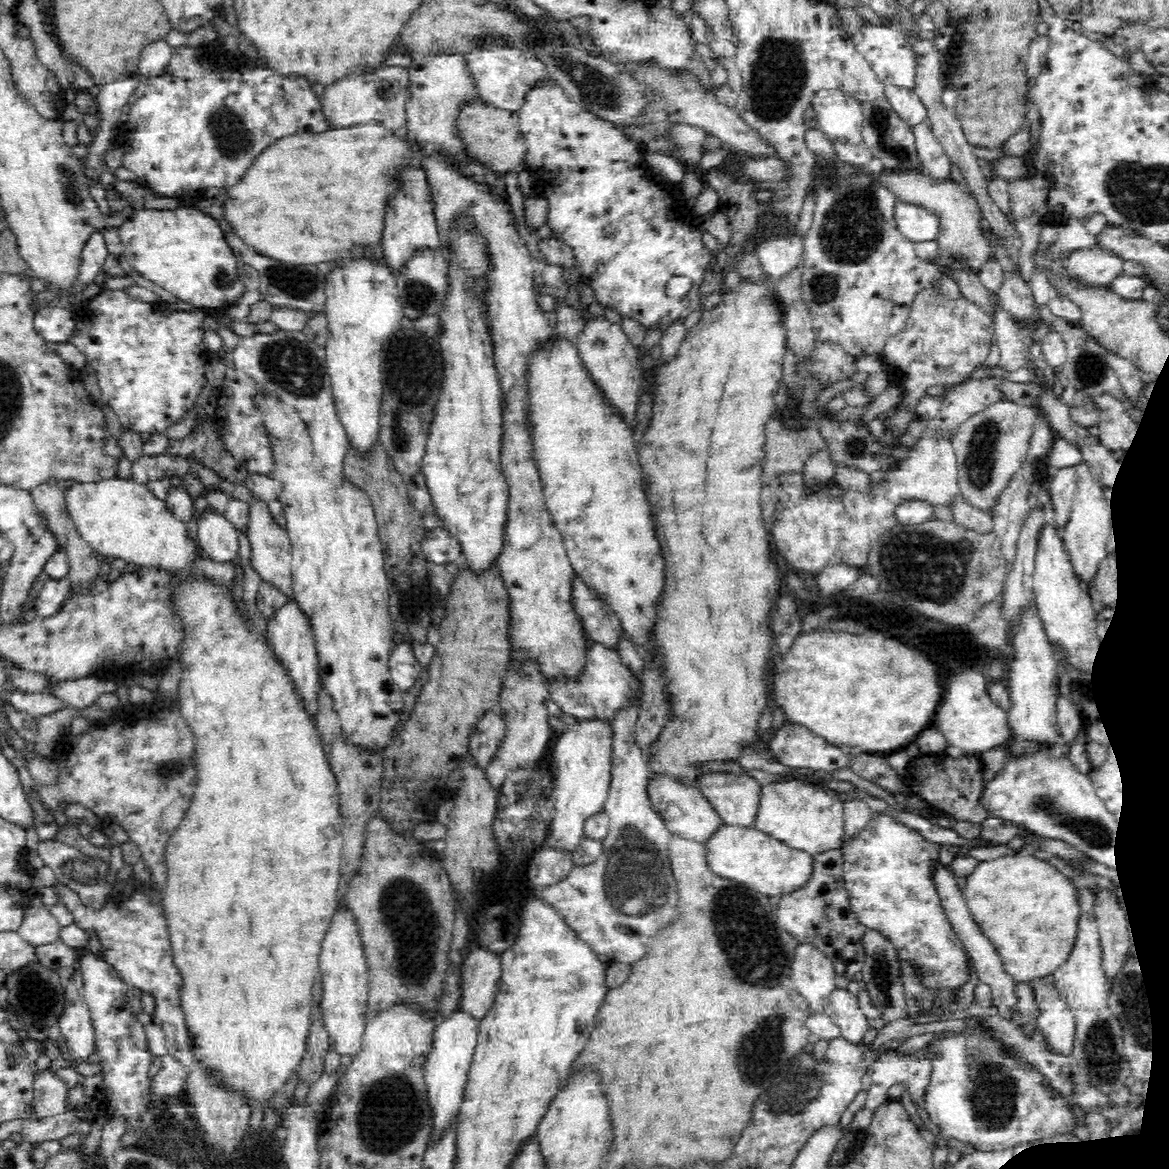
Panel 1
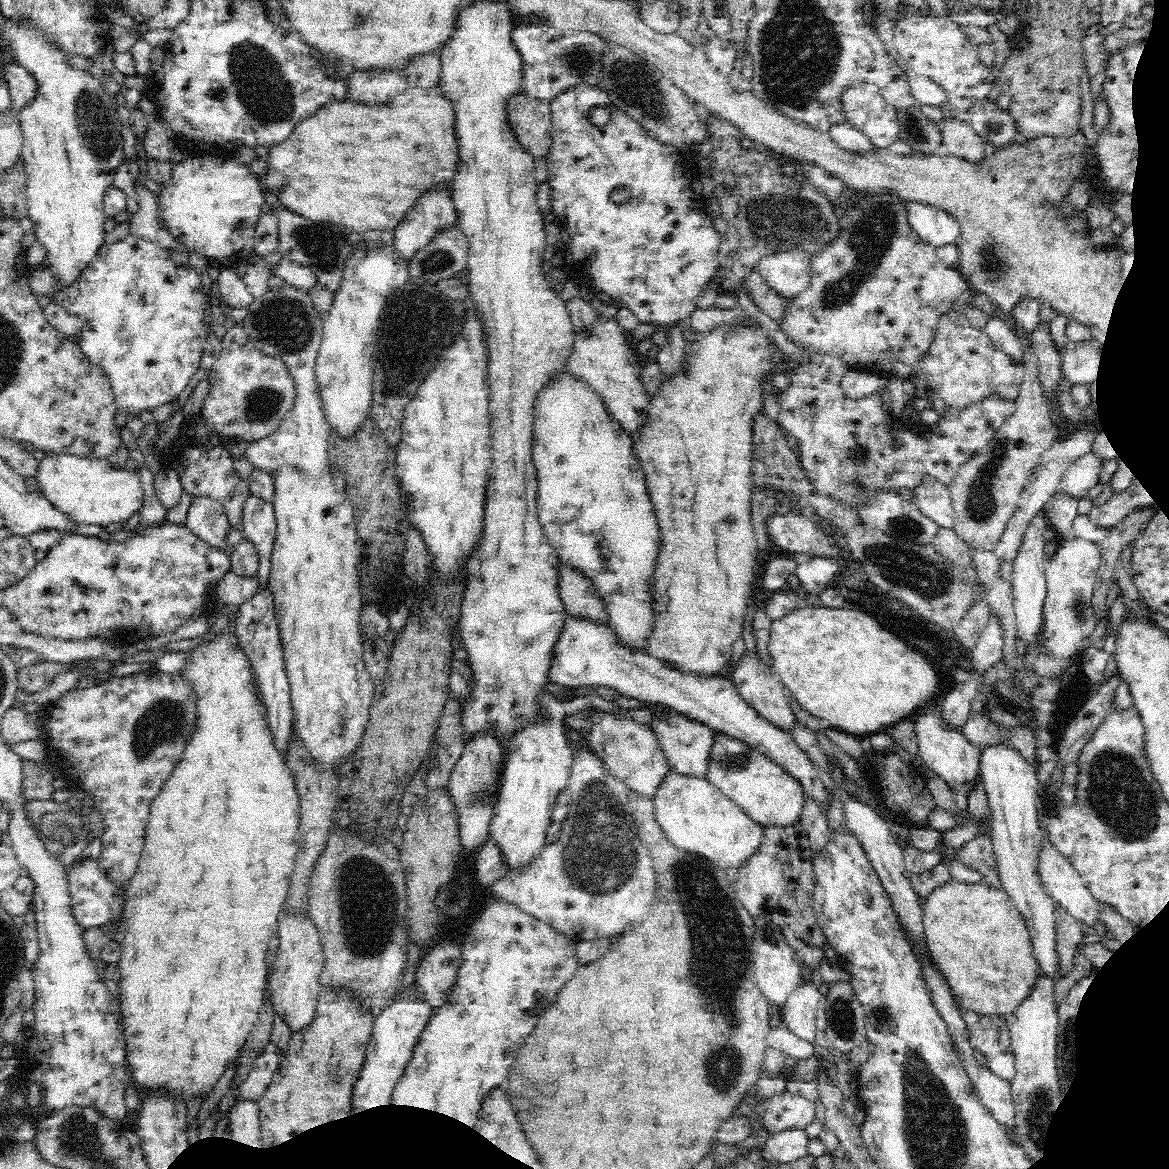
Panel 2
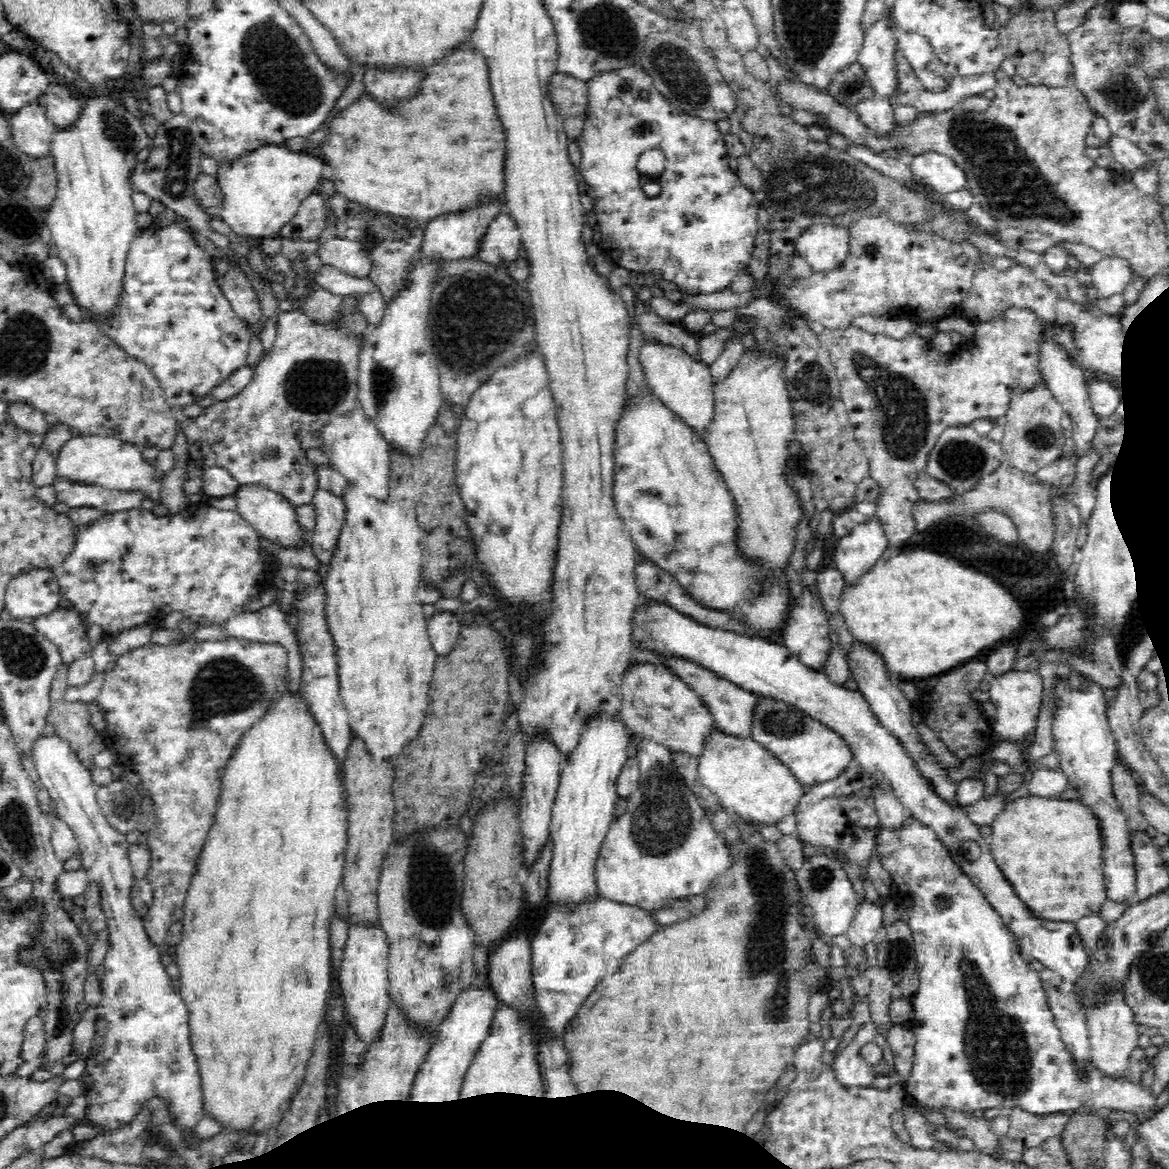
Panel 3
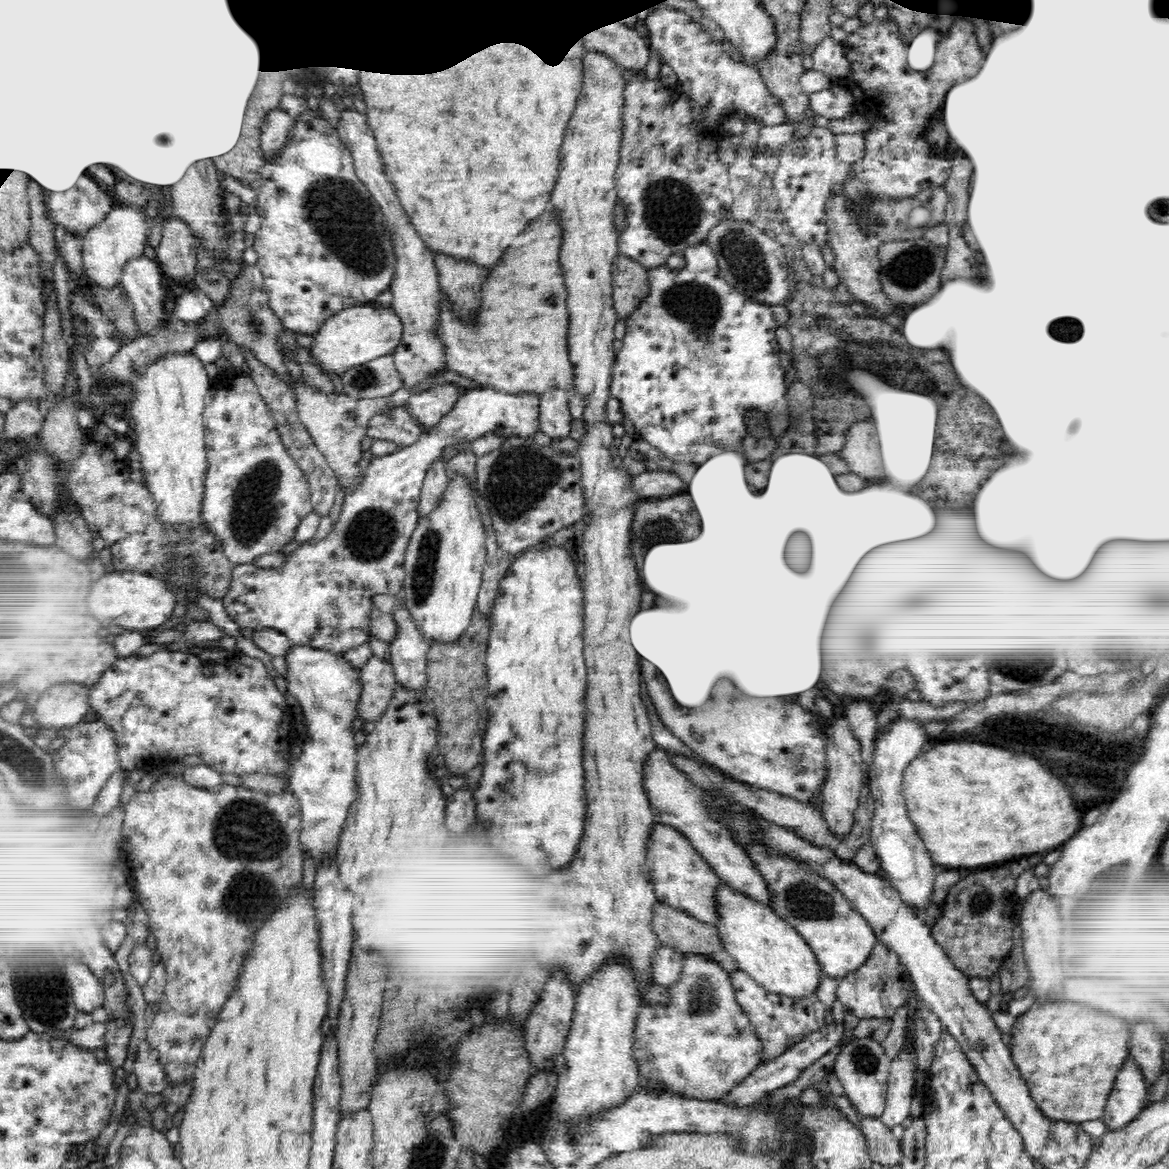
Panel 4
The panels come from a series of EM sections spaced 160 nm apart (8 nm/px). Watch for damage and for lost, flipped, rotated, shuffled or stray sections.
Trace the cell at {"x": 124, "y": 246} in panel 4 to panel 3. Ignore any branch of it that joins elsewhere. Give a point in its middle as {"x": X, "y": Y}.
{"x": 31, "y": 132}

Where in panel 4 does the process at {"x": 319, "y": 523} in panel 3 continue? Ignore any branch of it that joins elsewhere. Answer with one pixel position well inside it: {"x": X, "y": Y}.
{"x": 376, "y": 676}

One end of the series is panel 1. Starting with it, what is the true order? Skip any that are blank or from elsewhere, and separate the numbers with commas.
1, 2, 3, 4

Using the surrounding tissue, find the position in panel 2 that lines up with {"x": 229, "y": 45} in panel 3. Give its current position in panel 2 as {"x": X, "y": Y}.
{"x": 207, "y": 51}

